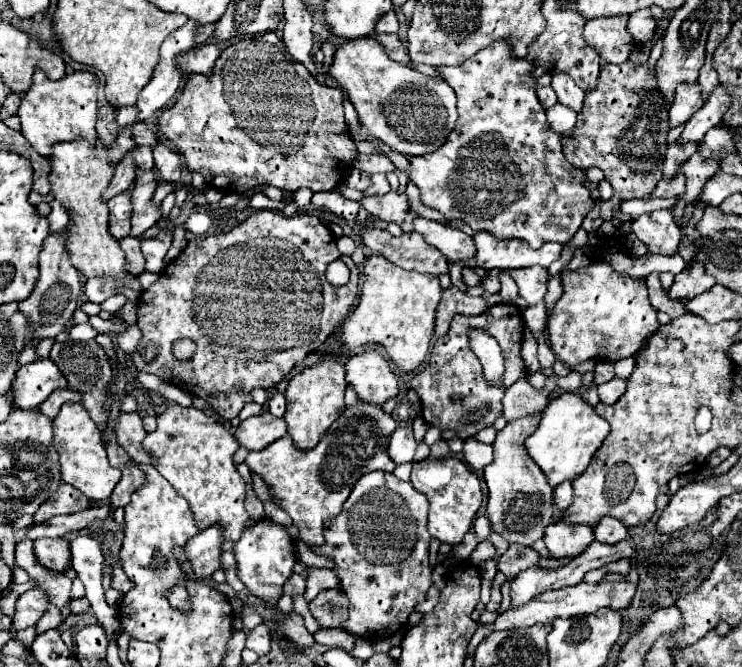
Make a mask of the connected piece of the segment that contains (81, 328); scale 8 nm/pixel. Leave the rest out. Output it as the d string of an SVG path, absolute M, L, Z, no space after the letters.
M79 323L69 329L69 339L75 339L75 341L89 341L89 339L95 339L95 335L97 331L89 323Z

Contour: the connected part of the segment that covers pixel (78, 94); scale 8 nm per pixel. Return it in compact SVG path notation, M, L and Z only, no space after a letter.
M37 67L33 73L33 85L23 95L17 117L21 119L21 133L33 145L39 155L49 155L53 143L75 141L79 137L91 139L95 143L95 123L97 123L97 85L99 79L91 71L73 71L57 81L43 75Z

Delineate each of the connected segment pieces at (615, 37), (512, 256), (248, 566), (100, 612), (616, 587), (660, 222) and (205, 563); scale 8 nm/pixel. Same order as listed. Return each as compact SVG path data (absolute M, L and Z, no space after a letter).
M627 15L589 19L583 29L583 39L607 63L625 63L633 49L633 39L625 29Z
M477 231L475 233L475 261L477 267L489 271L489 269L521 269L521 267L531 267L531 265L541 265L549 267L561 253L561 243L543 243L539 249L531 249L523 239L497 239L489 231Z
M261 519L261 521L253 523L251 527L247 527L243 531L243 535L237 541L233 553L237 557L239 577L243 579L247 589L253 595L257 595L257 597L265 599L267 603L275 605L279 601L279 597L281 597L281 587L291 577L293 565L297 561L293 539L291 539L287 527L279 525L279 523L271 523L267 519Z
M77 535L71 541L71 567L77 571L77 577L85 585L85 597L89 599L97 621L107 631L107 637L115 641L119 633L119 621L115 609L109 607L105 601L105 591L101 587L101 565L103 553L99 541L87 535Z
M619 581L619 583L577 583L571 587L563 587L563 589L555 589L555 591L545 591L541 595L535 595L529 603L519 605L519 607L511 607L507 611L503 611L495 623L487 625L491 631L501 631L501 629L521 629L521 627L531 627L535 623L551 623L555 617L575 617L575 615L587 615L587 613L595 613L601 607L611 607L611 609L625 609L633 595L635 595L637 585L631 581Z
M667 209L637 217L633 221L633 233L647 245L649 253L661 255L677 253L677 245L681 239L681 229L679 225L675 225L673 215Z
M211 525L199 535L195 535L187 545L187 557L193 563L193 571L197 577L207 577L213 571L221 569L221 545L223 545L223 527Z

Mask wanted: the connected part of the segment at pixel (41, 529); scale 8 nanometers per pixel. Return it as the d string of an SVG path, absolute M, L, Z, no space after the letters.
M97 505L91 507L87 511L75 513L75 515L67 515L67 517L53 517L49 523L43 525L31 525L27 529L27 537L29 539L39 539L39 537L61 537L79 529L85 529L91 521L95 519L107 519L109 515L109 505Z

